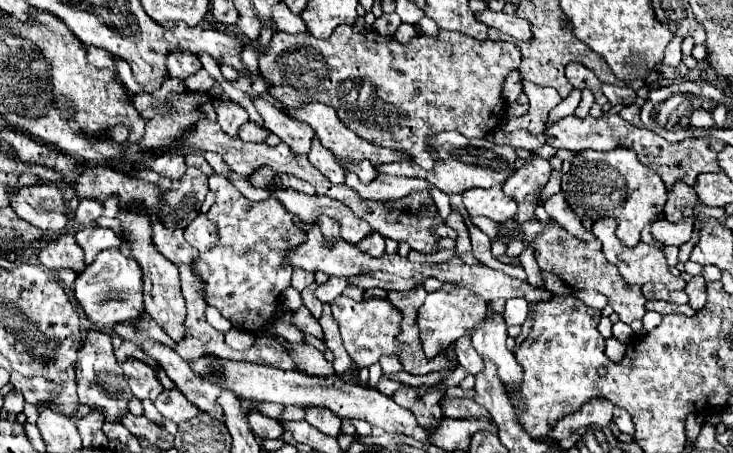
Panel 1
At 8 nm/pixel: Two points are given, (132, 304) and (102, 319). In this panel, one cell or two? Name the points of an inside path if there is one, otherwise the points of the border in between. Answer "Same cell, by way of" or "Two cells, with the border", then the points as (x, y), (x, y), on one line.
Same cell, by way of (117, 316)

